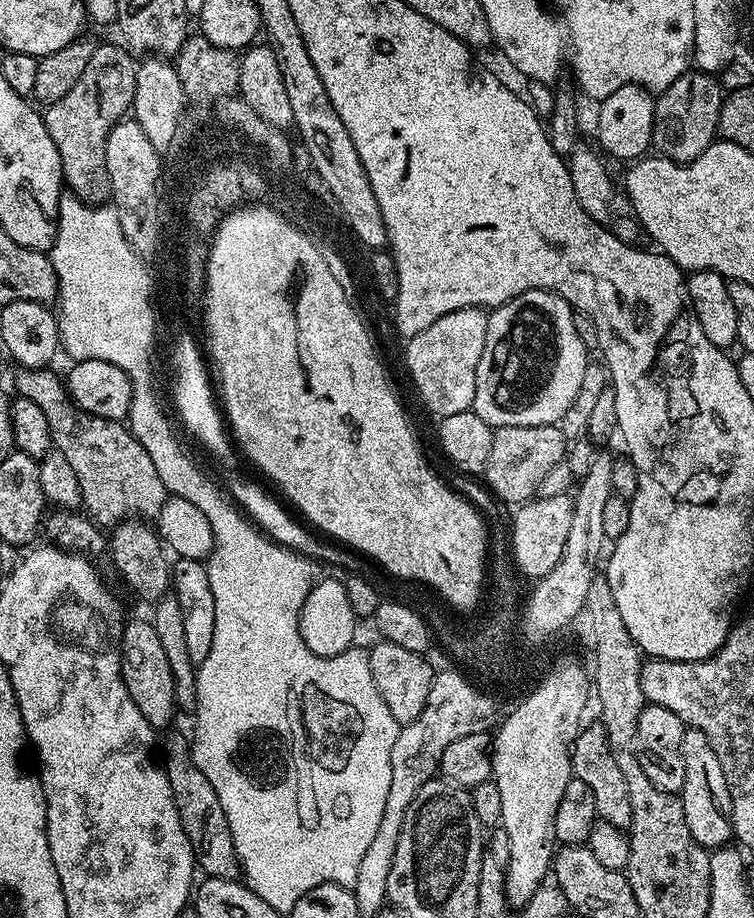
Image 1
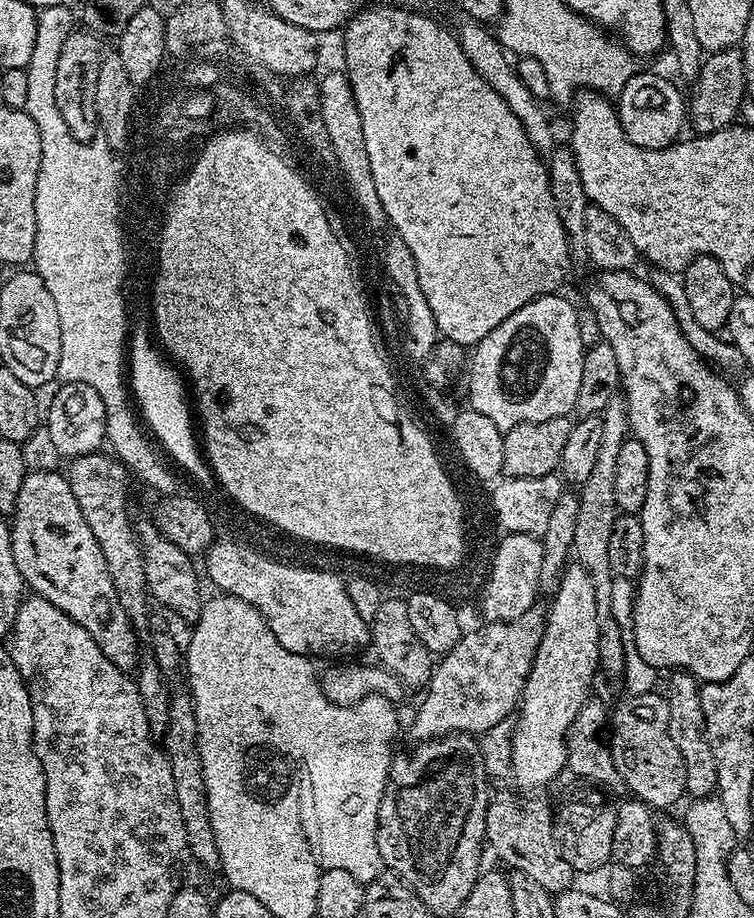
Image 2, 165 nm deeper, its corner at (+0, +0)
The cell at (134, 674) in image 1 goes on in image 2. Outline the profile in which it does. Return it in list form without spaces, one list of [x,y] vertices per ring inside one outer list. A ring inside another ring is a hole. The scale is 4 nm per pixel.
[[[59,471],[29,472],[22,482],[16,511],[11,513],[10,527],[14,562],[25,585],[58,606],[62,614],[74,618],[118,670],[135,673],[140,649],[136,631],[126,610],[122,610],[122,602],[118,602],[118,590],[114,590],[110,566],[102,558],[102,546],[90,530],[74,490],[70,490],[67,475]]]

